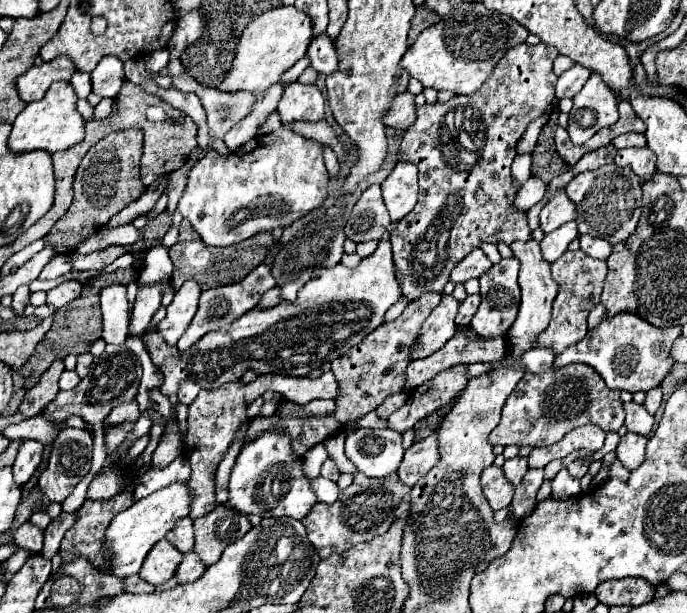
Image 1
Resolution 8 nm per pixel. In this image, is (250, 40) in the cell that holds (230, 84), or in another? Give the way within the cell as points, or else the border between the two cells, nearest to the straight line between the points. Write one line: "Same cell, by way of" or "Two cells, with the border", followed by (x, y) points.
Same cell, by way of (245, 62)

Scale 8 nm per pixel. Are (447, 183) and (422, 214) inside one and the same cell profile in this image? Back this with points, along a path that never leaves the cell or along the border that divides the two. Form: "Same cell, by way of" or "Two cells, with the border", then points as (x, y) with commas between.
Same cell, by way of (437, 203)

